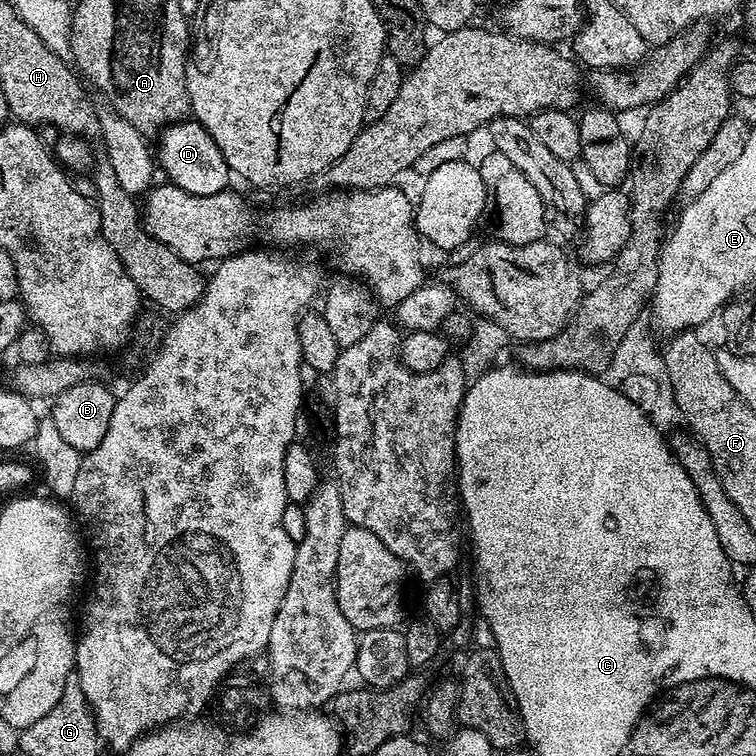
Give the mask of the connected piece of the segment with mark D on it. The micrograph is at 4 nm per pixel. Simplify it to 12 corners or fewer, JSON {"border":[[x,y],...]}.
{"border":[[195,119],[159,133],[158,168],[190,194],[229,187],[228,163]]}

